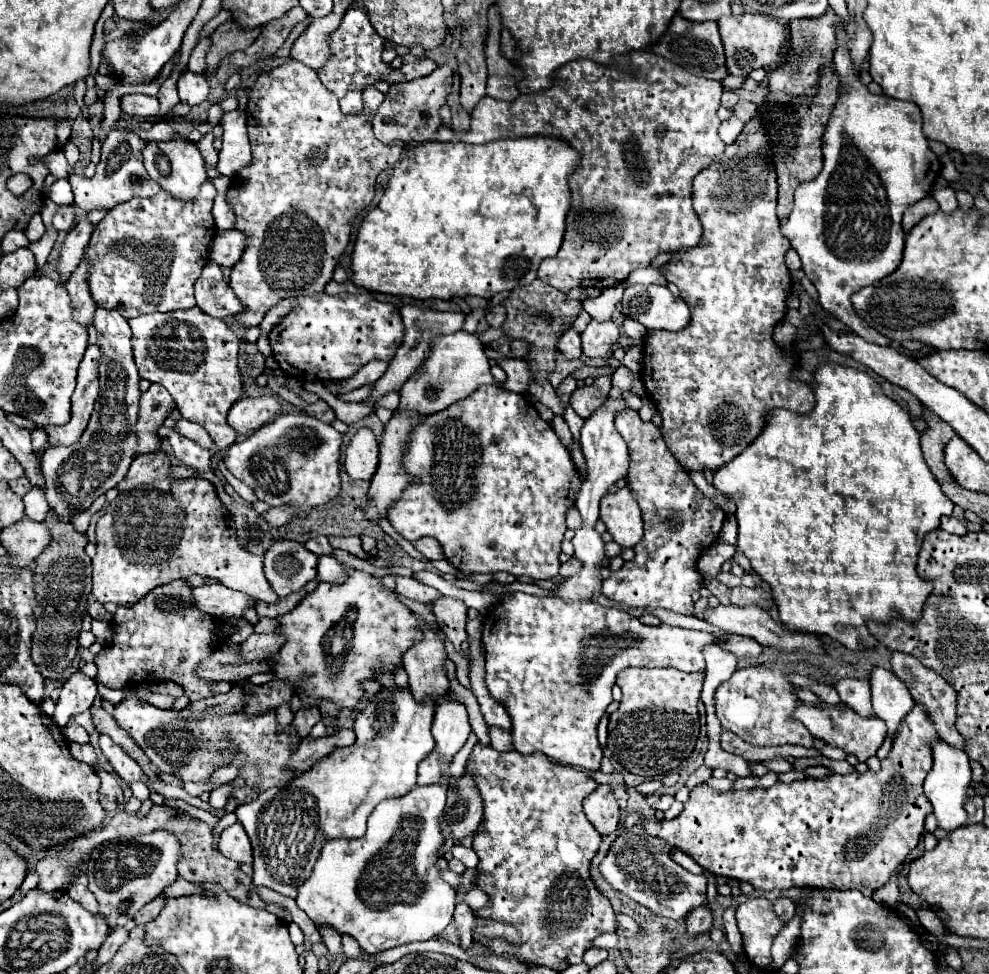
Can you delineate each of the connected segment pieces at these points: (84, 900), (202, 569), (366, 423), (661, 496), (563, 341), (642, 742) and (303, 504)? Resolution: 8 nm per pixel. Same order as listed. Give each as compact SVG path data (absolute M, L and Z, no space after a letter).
M80 873L80 875L76 877L76 881L68 887L68 895L74 897L74 901L80 901L88 911L92 911L92 913L98 911L96 897L94 897L92 891L88 889L88 875L86 875L86 873Z
M164 451L138 455L128 475L118 483L120 495L96 523L98 541L96 557L92 559L94 599L132 607L154 587L198 573L260 601L276 603L280 597L264 575L262 557L238 545L234 521L220 503L214 485L194 477L162 477L162 465L170 465L170 457Z
M370 413L368 417L362 417L362 419L358 419L358 421L354 421L354 423L350 423L350 425L348 425L348 433L344 433L344 443L342 443L342 445L346 445L346 443L348 443L350 435L352 435L358 427L370 427L370 429L376 433L376 439L378 442L380 442L384 433L384 425L382 425L382 423L380 423L380 419L376 417L376 413Z
M624 409L624 413L616 415L616 429L630 449L628 483L642 509L644 537L634 547L634 561L627 561L618 571L614 571L602 583L602 593L614 603L634 609L660 607L674 613L692 615L692 593L700 589L702 581L696 561L702 549L710 547L718 539L726 513L716 509L712 499L694 487L686 469L674 459L652 421L644 423L634 409Z
M570 327L558 341L558 349L568 357L568 359L576 359L582 355L582 343L580 343L580 333Z
M628 667L618 675L618 685L622 689L622 701L620 709L610 715L608 725L608 749L618 759L618 763L624 763L622 767L634 775L642 777L654 777L664 775L672 769L676 769L694 749L698 733L700 733L700 721L698 721L698 699L702 691L704 673L684 673L672 667Z
M288 413L280 415L274 423L260 427L244 441L234 443L224 457L224 465L236 479L250 485L260 501L266 501L272 507L284 503L298 505L302 513L292 519L292 523L300 523L312 507L328 503L330 497L338 495L340 443L342 435L332 425L316 417Z

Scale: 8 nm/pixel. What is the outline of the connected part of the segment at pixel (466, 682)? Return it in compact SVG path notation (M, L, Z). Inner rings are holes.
M446 639L444 645L447 654L456 665L456 676L458 681L464 687L471 689L471 684L469 679L469 666L467 660L465 660L464 655L456 652L454 646L449 640Z

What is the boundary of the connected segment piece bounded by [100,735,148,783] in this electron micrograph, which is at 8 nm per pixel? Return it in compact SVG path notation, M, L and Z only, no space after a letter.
M100 735L100 749L104 753L104 757L108 759L108 763L114 767L114 771L126 781L126 783L132 783L132 781L148 781L146 775L142 773L140 765L120 747L116 745L108 735Z

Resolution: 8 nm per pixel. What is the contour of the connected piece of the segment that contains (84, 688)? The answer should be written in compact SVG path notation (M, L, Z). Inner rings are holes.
M74 671L62 687L60 701L56 703L56 711L52 715L54 723L64 727L72 715L88 711L96 695L98 695L96 681L82 671Z

